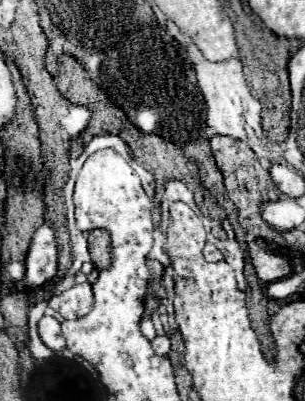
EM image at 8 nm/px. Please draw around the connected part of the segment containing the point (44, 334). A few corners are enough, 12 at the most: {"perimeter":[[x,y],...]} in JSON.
{"perimeter":[[41,317],[39,337],[55,353],[65,349],[55,317]]}

